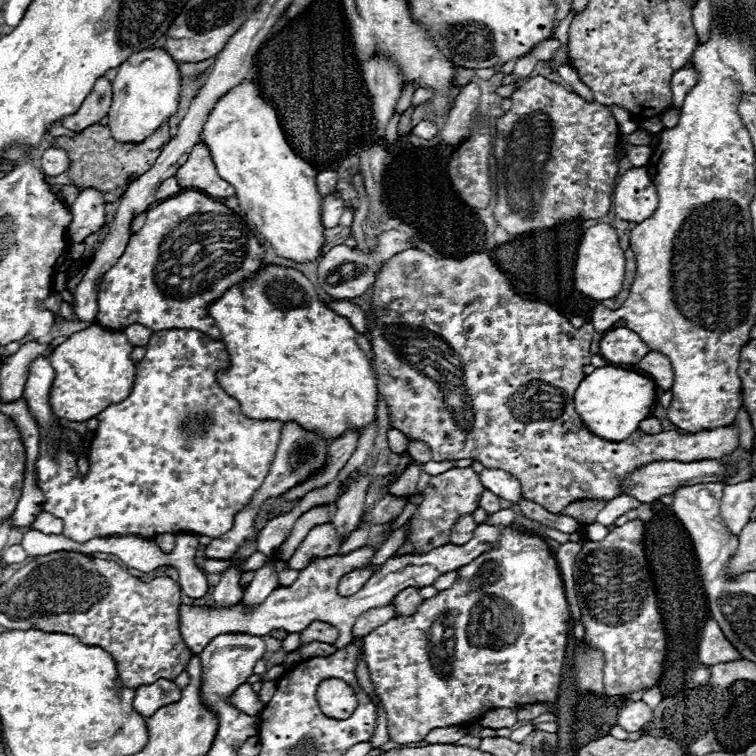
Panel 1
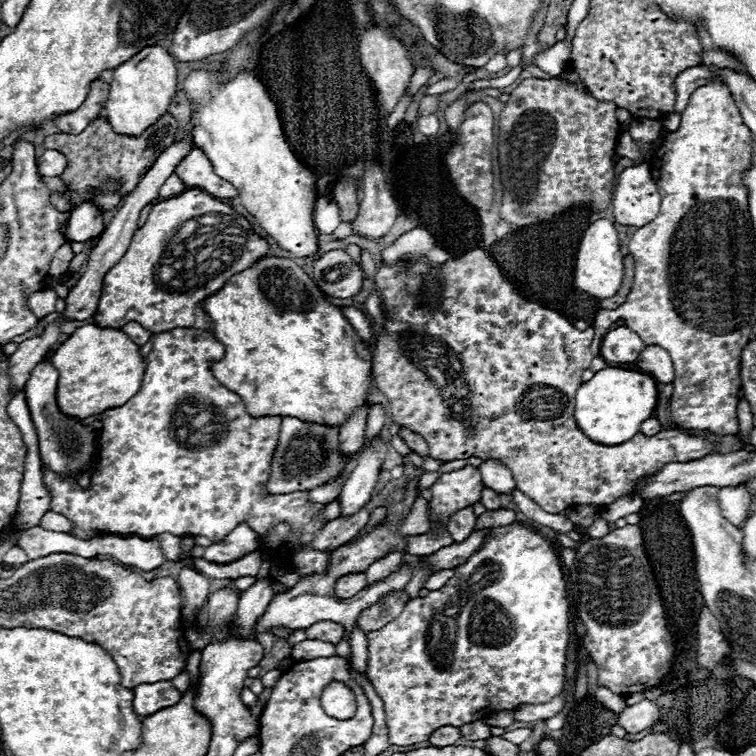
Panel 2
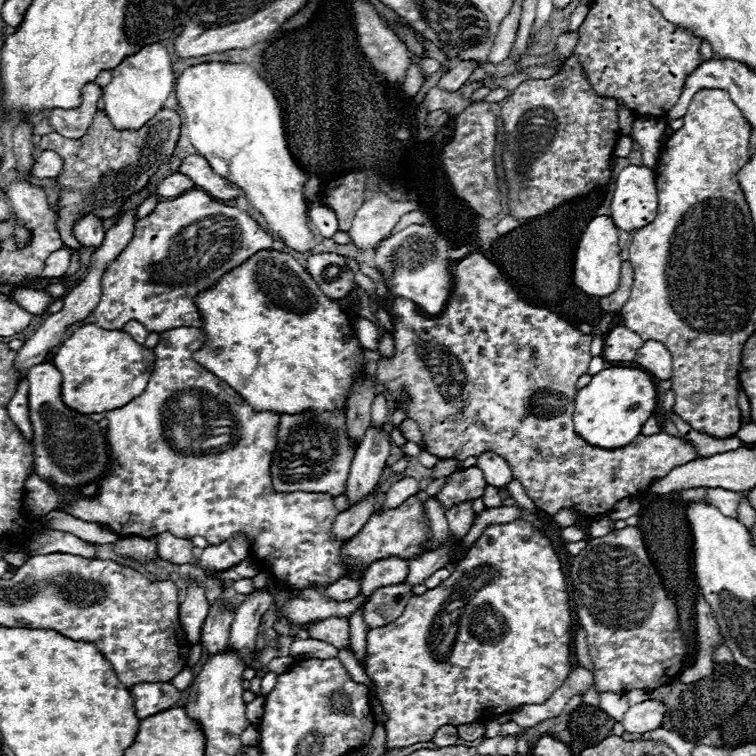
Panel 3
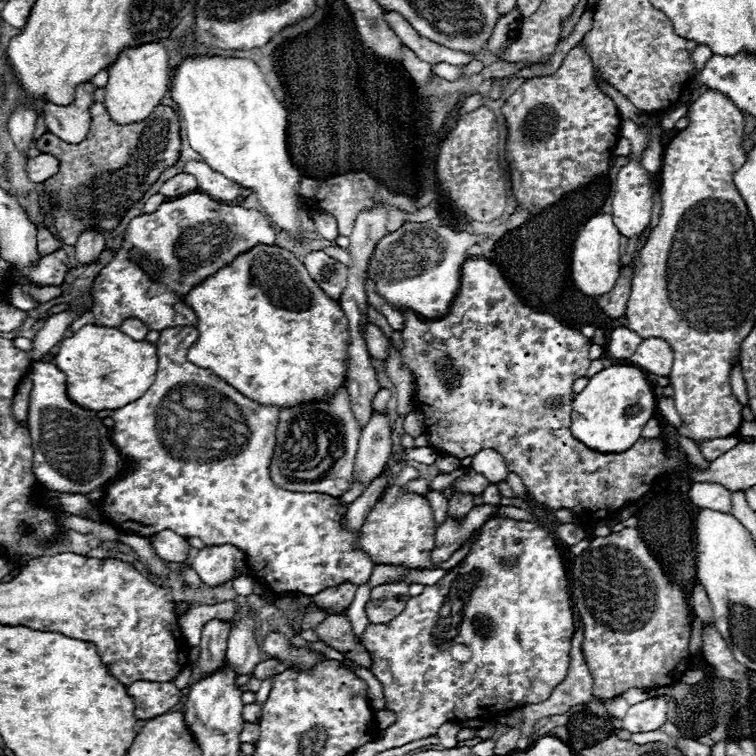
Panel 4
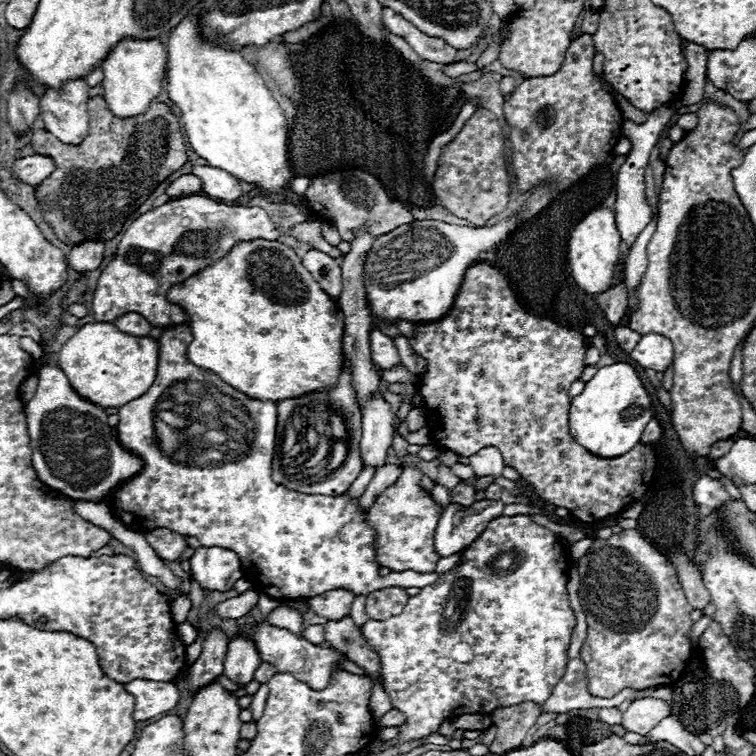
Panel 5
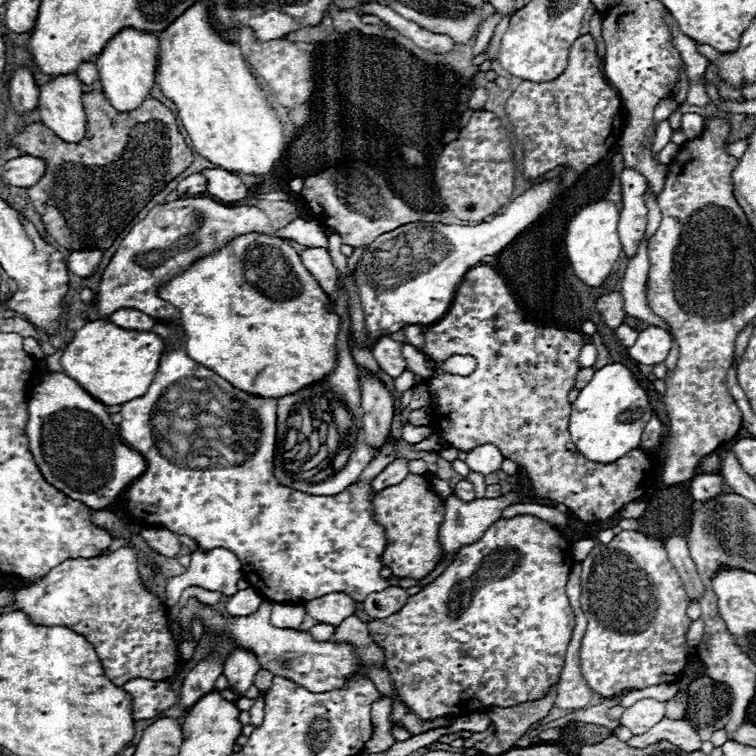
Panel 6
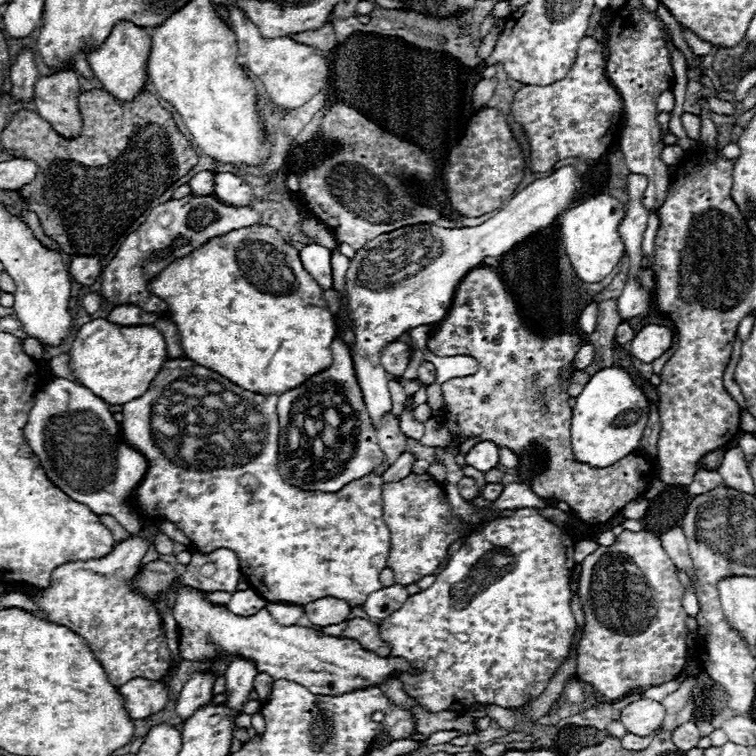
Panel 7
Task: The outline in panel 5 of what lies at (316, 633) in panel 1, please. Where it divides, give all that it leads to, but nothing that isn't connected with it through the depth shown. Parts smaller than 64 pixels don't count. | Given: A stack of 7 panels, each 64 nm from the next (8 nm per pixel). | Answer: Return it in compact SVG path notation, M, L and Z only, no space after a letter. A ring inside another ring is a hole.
M344 616L340 620L328 620L324 624L324 640L330 648L336 648L338 652L346 654L352 662L364 668L370 676L380 680L378 654L364 642L362 630L354 626L350 616Z

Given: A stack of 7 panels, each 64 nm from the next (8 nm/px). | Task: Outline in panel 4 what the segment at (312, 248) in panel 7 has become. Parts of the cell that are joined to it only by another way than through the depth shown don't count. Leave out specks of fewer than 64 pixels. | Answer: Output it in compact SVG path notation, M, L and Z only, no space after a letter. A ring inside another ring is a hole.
M322 250L306 254L302 262L304 262L306 270L310 272L310 276L326 292L328 298L338 300L344 294L344 290L348 286L348 270L342 262L324 254Z

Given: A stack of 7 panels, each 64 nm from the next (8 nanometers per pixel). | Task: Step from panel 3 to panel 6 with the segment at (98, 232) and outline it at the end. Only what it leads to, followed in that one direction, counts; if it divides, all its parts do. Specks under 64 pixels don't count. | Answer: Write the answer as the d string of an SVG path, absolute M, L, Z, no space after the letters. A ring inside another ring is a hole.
M98 248L96 250L80 250L80 252L74 250L68 256L68 270L86 278L98 270L100 260L102 260L102 252Z

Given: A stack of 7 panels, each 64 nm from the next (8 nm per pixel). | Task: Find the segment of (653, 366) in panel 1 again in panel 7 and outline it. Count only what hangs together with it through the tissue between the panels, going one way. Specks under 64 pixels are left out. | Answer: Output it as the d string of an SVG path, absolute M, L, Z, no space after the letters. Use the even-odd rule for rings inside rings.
M648 324L630 342L630 354L640 362L654 362L672 348L672 332L666 326Z

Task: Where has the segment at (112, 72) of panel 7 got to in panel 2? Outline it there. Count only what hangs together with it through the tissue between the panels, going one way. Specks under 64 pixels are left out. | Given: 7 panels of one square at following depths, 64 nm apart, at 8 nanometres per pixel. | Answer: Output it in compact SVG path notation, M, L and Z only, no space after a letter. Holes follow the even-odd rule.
M146 46L140 54L134 54L128 62L114 70L114 80L110 82L110 96L106 102L106 120L112 130L120 136L140 136L160 116L168 114L172 98L178 90L178 76L174 58L162 46Z

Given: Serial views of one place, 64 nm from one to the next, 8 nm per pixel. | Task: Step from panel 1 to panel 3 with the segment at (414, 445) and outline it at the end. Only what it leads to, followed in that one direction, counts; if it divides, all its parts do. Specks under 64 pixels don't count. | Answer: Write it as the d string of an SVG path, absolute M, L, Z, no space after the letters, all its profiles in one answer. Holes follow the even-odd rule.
M404 420L398 428L400 428L402 436L404 436L408 442L414 442L414 444L418 444L422 450L426 450L424 440L422 440L422 434L420 434L420 430L418 430L416 422L412 422L412 420Z

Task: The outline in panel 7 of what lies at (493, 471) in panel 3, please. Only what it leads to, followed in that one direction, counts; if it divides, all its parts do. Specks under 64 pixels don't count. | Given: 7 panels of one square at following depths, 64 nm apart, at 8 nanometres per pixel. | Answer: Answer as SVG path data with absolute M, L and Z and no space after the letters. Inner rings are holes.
M480 442L476 444L468 454L466 454L466 464L480 470L480 472L488 472L492 468L498 468L498 446L494 442Z

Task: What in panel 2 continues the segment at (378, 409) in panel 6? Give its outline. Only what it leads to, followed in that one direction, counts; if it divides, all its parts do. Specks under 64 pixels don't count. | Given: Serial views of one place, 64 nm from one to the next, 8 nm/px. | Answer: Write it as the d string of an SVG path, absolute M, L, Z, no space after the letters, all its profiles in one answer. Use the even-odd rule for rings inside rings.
M374 438L368 444L368 448L360 454L358 466L354 468L352 476L344 484L340 498L338 498L340 516L354 516L360 508L364 508L368 504L370 494L372 494L378 474L380 474L380 466L386 458L386 452L388 452L388 446L380 438Z

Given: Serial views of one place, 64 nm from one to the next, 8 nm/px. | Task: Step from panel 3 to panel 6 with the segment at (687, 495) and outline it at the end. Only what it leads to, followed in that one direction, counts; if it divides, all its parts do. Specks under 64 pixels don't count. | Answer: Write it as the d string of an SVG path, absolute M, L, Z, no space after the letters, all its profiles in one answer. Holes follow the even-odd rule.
M700 474L692 480L690 486L690 494L694 500L698 502L708 502L718 498L720 494L724 494L722 490L722 480L716 474Z

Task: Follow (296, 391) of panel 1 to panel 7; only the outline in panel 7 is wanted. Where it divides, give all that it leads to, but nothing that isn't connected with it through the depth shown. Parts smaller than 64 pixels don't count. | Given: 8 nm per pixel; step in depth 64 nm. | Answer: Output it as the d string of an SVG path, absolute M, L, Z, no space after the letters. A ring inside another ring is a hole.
M250 226L248 230L234 230L232 234L226 234L224 238L214 238L212 242L204 244L200 250L192 252L188 258L180 258L180 262L172 262L172 266L168 266L168 270L164 270L158 278L154 278L150 282L150 290L158 298L168 302L170 318L178 326L178 332L182 336L182 350L184 350L184 354L190 360L194 360L196 364L218 372L220 376L228 378L230 382L234 382L236 386L240 386L244 390L250 390L250 392L256 392L256 394L284 394L284 392L304 384L312 376L328 370L328 366L332 366L330 344L332 344L332 340L336 336L336 320L334 320L332 312L328 310L328 304L326 304L324 294L322 294L324 290L304 270L304 266L300 262L300 256L298 256L298 250L294 246L290 246L278 234L278 230L274 230L272 226Z

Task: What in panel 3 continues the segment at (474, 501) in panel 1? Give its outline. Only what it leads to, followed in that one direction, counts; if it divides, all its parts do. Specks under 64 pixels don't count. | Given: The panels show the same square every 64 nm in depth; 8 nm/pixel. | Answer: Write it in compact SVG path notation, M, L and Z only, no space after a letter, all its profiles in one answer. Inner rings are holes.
M470 466L470 468L450 474L446 478L446 484L436 494L436 498L444 510L450 510L452 506L460 502L472 502L480 498L486 486L488 484L484 480L484 474L476 466Z

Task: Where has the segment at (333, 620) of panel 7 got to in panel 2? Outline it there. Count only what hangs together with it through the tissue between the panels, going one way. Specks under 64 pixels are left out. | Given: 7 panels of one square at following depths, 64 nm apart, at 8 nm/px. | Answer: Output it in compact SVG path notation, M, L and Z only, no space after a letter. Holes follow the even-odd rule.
M356 572L356 574L346 574L342 576L334 590L336 590L336 596L338 598L352 598L354 594L358 594L362 588L366 586L366 574L364 572Z

